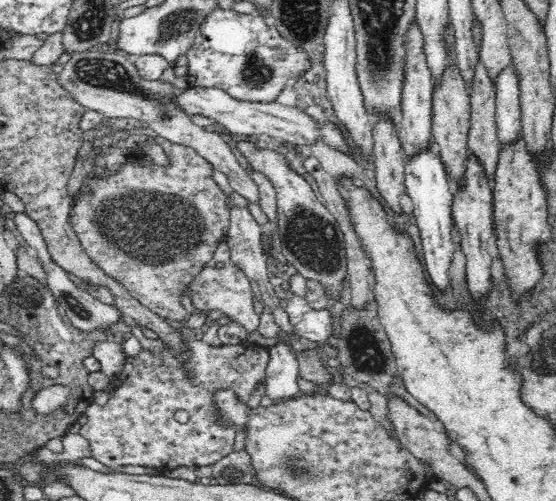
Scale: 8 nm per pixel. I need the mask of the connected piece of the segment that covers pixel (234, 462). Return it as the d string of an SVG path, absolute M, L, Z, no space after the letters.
M244 448L230 452L222 460L212 465L212 481L217 485L252 484L254 482L254 470L252 457Z

